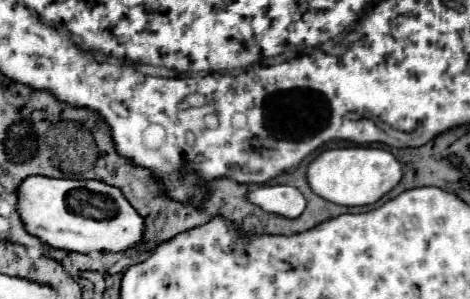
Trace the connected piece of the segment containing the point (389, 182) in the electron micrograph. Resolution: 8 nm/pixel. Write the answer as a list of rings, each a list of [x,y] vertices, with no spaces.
[[[341,147],[321,153],[307,169],[307,181],[311,189],[337,205],[361,207],[377,203],[387,195],[403,177],[403,167],[395,155],[379,147]]]

